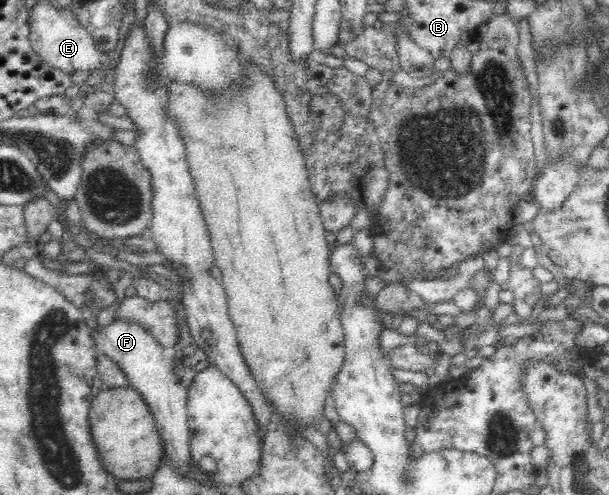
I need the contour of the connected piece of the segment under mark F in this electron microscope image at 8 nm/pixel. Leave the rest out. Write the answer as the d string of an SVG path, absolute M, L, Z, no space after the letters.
M118 315L108 325L102 326L97 323L97 327L90 329L89 333L93 340L94 352L103 354L114 362L122 374L125 374L125 387L135 390L144 400L144 405L154 418L154 427L163 442L165 455L171 459L181 474L192 477L188 470L191 453L186 409L187 388L180 383L180 377L174 371L174 358L163 357L165 348L156 341L150 331L144 329L144 325L122 319Z

